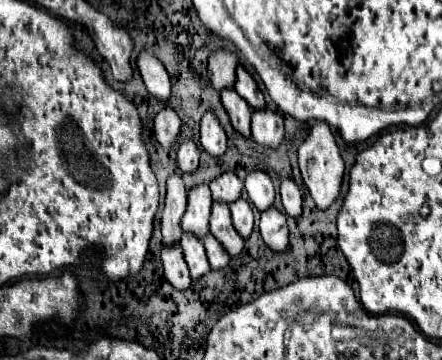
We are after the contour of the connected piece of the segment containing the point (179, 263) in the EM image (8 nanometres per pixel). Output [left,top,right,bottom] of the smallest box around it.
[161,243,191,291]

